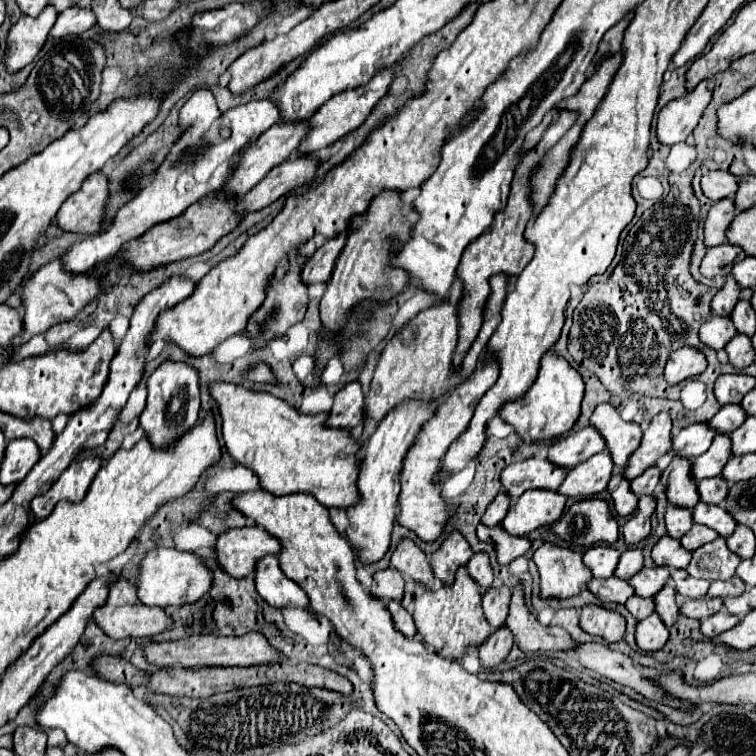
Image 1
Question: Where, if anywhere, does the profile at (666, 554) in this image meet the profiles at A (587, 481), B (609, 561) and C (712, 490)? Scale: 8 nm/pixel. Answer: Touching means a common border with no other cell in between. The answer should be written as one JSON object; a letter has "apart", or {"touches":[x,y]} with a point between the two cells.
{"A":"apart","B":"apart","C":"apart"}

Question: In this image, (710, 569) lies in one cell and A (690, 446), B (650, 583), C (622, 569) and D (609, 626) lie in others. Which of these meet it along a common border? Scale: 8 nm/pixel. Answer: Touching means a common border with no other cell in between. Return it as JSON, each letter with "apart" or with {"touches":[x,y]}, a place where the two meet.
{"A":"apart","B":"apart","C":"apart","D":"apart"}

